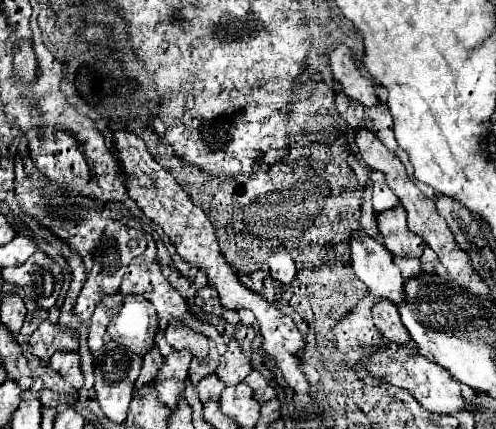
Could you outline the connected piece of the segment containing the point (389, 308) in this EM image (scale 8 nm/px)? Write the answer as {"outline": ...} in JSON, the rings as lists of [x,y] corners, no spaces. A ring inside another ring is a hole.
{"outline":[[[378,300],[372,306],[372,318],[376,328],[388,342],[408,344],[410,336],[406,336],[406,328],[402,328],[402,322],[398,320],[398,310],[394,304],[390,304],[390,300]]]}

